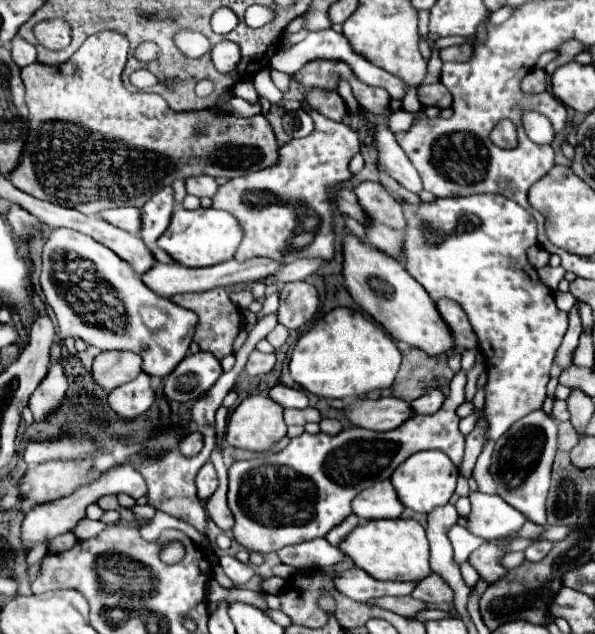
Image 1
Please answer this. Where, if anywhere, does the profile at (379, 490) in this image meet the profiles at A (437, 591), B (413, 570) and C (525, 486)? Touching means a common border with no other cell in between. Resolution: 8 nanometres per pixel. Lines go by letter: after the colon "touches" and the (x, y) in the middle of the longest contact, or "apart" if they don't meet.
A: apart
B: touches (381, 519)
C: apart

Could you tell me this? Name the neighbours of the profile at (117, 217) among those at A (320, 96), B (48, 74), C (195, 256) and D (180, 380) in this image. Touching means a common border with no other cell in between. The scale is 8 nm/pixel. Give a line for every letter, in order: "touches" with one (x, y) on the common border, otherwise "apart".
A: apart
B: touches (119, 207)
C: apart
D: apart

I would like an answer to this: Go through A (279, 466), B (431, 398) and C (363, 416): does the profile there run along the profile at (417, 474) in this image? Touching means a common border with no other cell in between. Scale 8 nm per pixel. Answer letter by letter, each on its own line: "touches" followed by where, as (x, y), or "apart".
A: touches (423, 450)
B: apart
C: apart

